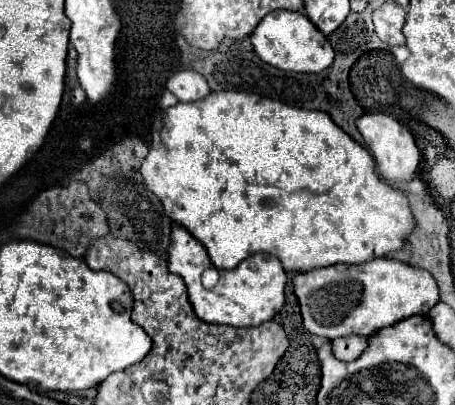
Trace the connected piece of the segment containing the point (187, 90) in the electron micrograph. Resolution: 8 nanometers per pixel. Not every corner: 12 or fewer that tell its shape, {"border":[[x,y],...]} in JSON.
{"border":[[177,71],[167,89],[183,103],[199,101],[209,93],[203,75]]}

